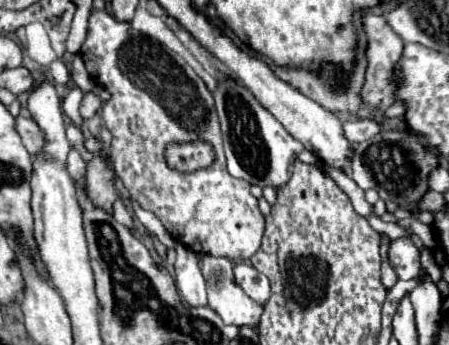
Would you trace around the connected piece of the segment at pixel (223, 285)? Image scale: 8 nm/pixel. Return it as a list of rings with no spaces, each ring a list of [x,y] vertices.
[[[202,256],[202,274],[208,288],[208,306],[224,320],[234,326],[258,326],[264,312],[262,304],[252,300],[234,282],[232,262],[228,258]]]

